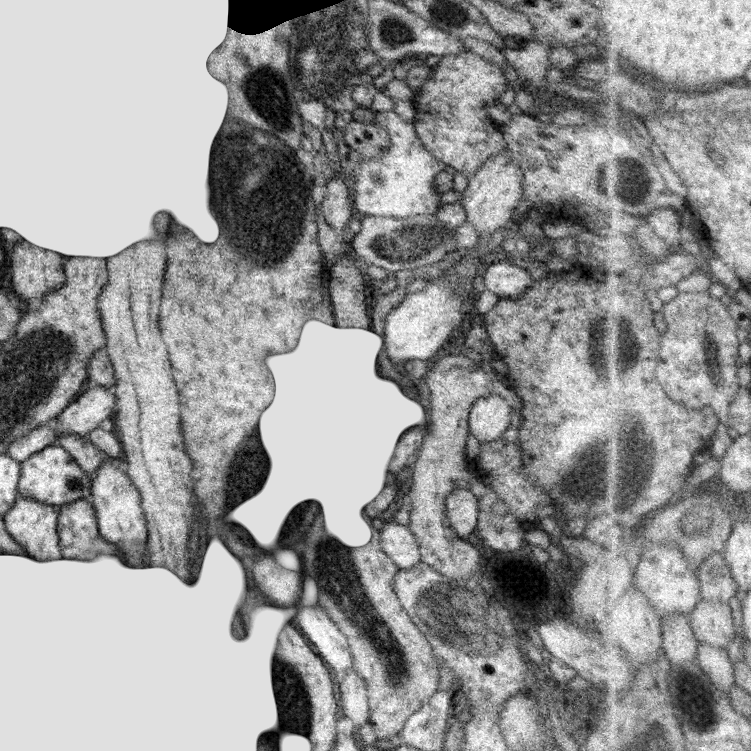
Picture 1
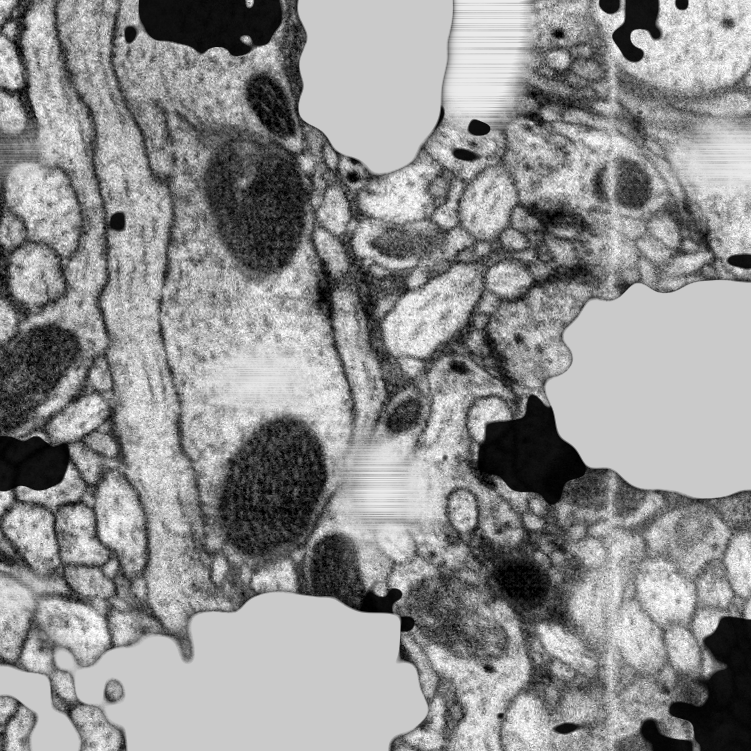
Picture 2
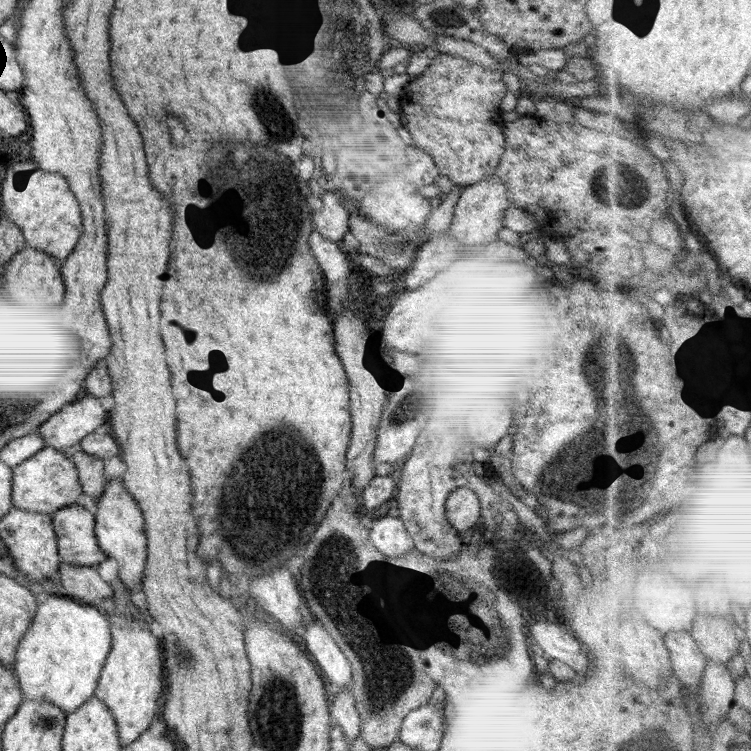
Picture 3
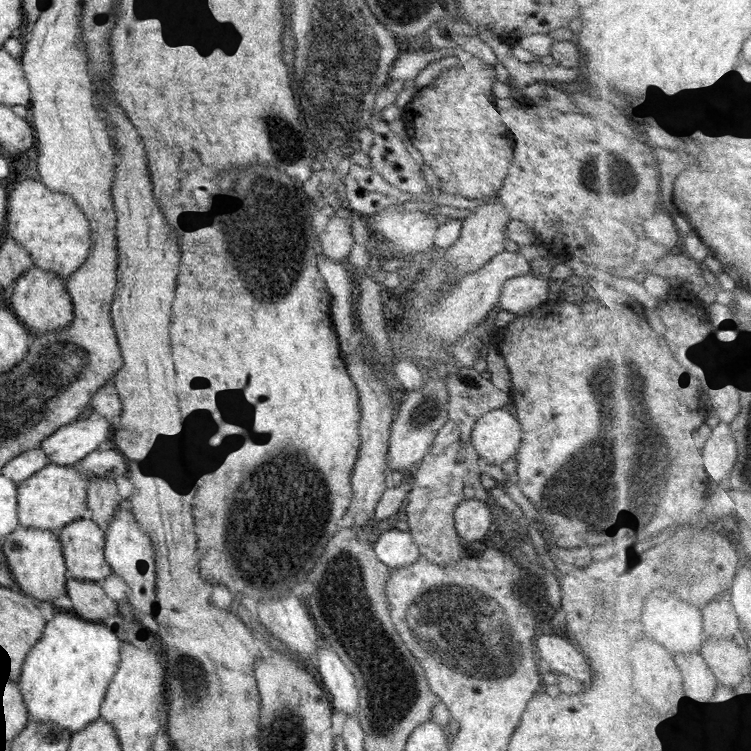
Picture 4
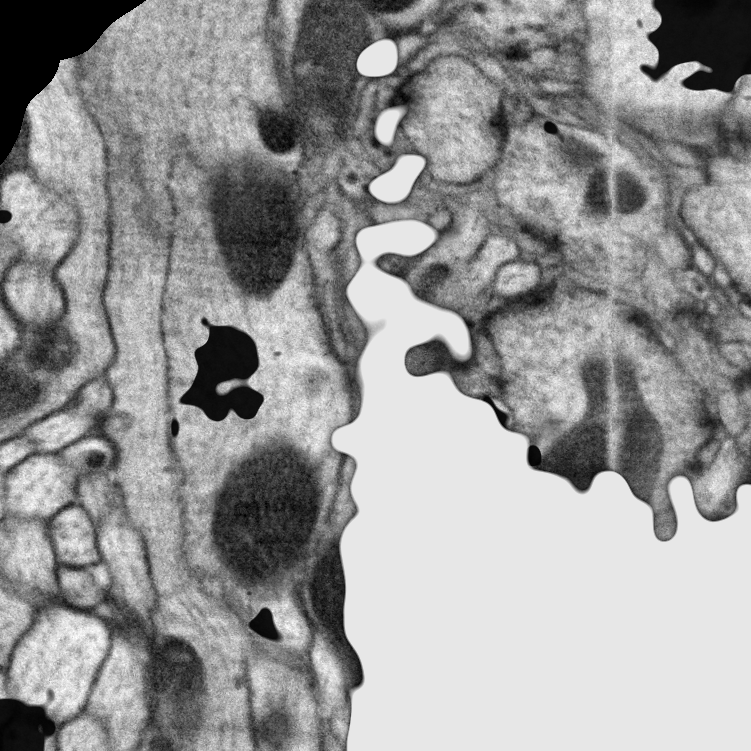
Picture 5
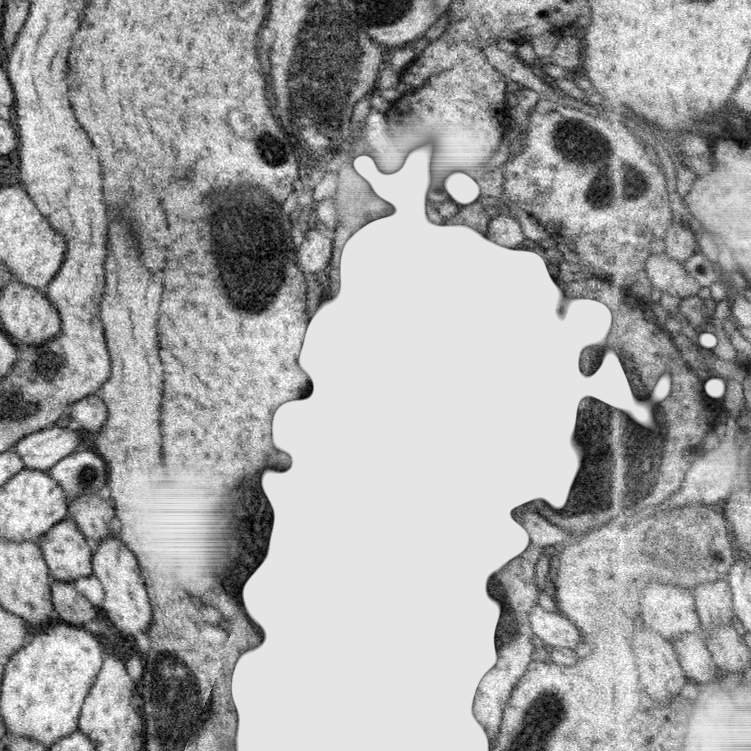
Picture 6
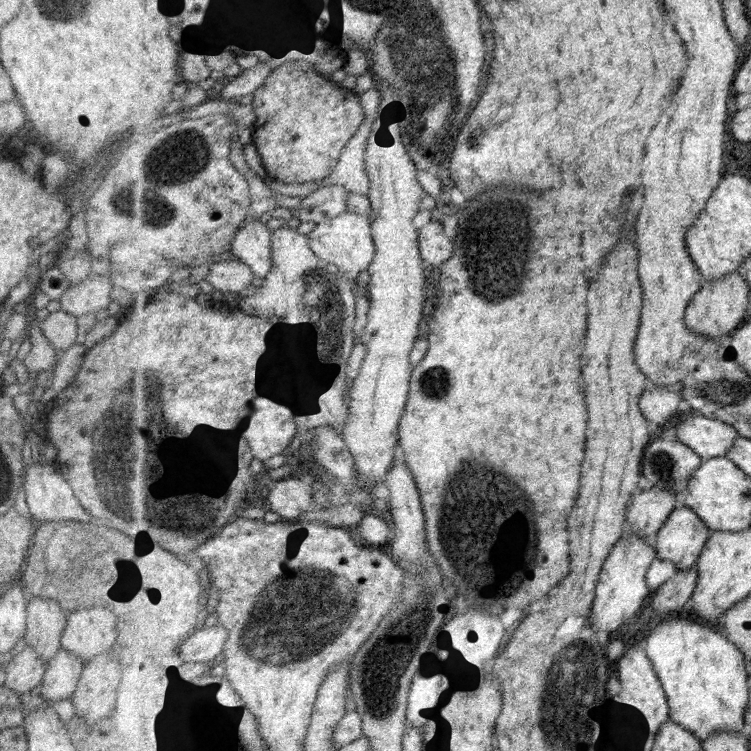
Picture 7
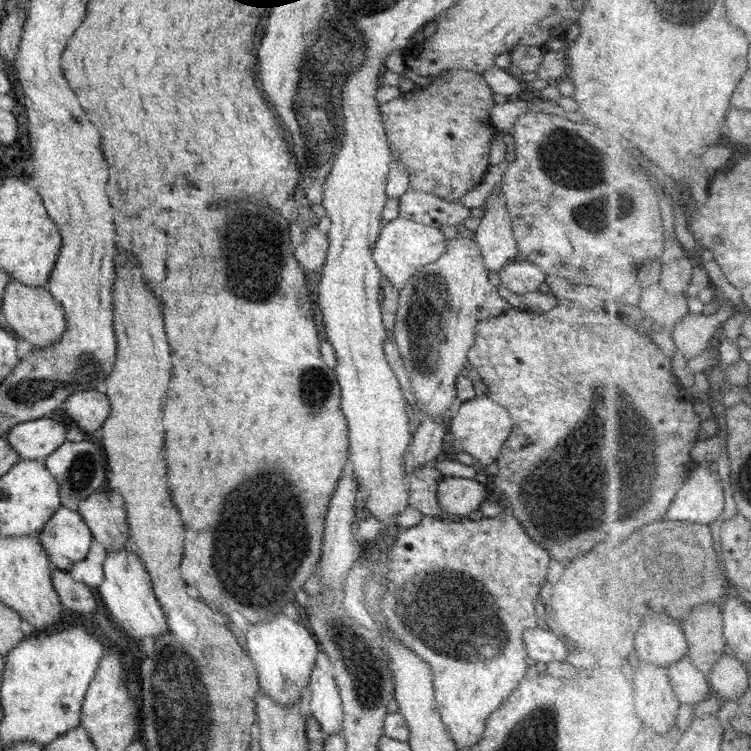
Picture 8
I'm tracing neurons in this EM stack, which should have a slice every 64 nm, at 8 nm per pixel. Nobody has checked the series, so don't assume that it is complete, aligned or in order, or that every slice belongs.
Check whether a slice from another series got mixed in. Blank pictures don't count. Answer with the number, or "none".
none

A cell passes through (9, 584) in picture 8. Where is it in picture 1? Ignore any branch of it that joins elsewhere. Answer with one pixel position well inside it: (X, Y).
(33, 525)

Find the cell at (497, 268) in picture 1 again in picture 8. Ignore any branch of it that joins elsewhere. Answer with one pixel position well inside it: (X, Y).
(522, 276)

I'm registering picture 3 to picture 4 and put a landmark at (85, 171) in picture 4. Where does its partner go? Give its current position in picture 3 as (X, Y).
(76, 157)

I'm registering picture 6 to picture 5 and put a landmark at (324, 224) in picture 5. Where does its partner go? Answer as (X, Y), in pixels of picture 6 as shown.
(319, 238)

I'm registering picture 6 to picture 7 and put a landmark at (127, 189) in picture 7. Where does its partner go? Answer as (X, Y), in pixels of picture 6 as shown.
(628, 175)

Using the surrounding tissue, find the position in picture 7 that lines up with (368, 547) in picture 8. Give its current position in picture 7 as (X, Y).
(382, 547)

